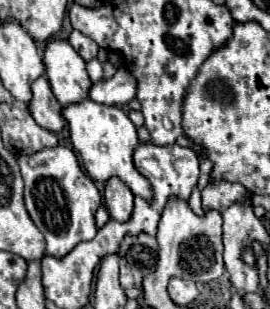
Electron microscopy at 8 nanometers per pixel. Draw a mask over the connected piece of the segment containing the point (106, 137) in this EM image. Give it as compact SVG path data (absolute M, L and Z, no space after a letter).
M84 99L82 103L70 103L68 107L64 107L62 117L70 131L70 143L94 181L108 181L110 177L120 177L134 195L140 195L144 199L152 197L150 183L136 171L132 163L132 151L138 145L138 135L134 123L122 109Z

